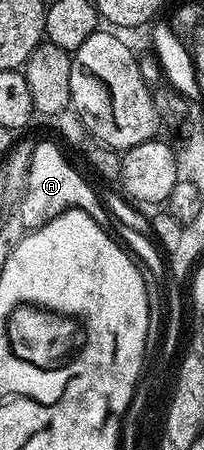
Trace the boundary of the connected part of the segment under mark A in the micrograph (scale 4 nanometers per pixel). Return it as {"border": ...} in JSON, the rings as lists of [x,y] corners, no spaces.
{"border":[[[35,141],[32,152],[30,171],[27,172],[26,193],[20,203],[22,205],[22,222],[26,222],[26,230],[39,230],[45,222],[51,222],[56,216],[60,216],[65,210],[82,210],[100,228],[107,232],[115,229],[116,223],[111,211],[102,207],[98,194],[74,171],[74,166],[62,155],[62,150],[54,142]]]}

